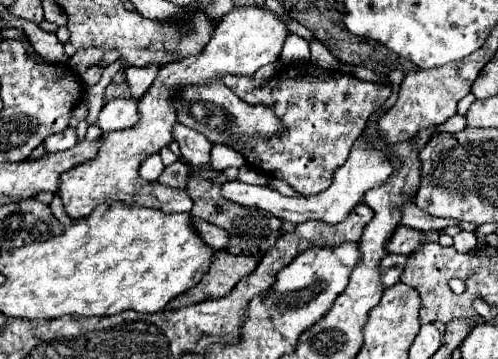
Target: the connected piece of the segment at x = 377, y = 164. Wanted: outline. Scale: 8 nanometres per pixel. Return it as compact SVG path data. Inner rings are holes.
M373 114L371 120L369 120L369 128L361 134L361 138L355 142L347 162L335 170L333 174L333 184L325 190L325 192L319 192L317 196L295 196L295 198L287 198L283 194L279 194L277 190L269 188L269 186L251 186L251 184L243 184L243 182L225 182L221 186L221 194L225 200L229 202L235 202L235 204L241 204L241 206L251 206L251 208L261 208L273 216L277 216L279 220L289 220L293 222L295 226L297 224L303 224L307 220L321 220L321 222L327 222L327 224L339 224L343 222L351 210L363 200L363 194L371 188L377 188L381 184L385 184L385 180L391 176L393 172L393 166L391 162L385 158L385 154L381 150L375 150L371 148L369 144L369 136L375 136L377 140L381 138L381 132L377 128L377 120L381 118L381 114Z

